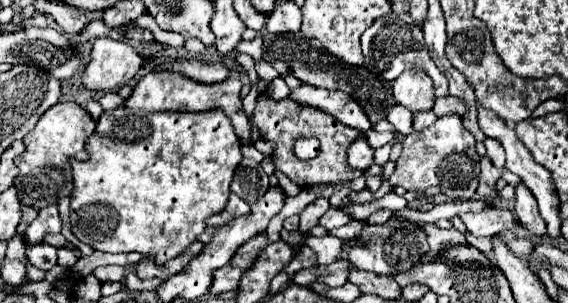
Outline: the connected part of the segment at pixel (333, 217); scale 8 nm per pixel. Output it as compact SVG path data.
M330 207L330 211L320 219L320 225L324 225L326 229L334 229L334 227L342 227L350 221L350 217L342 211L342 209L334 209Z

